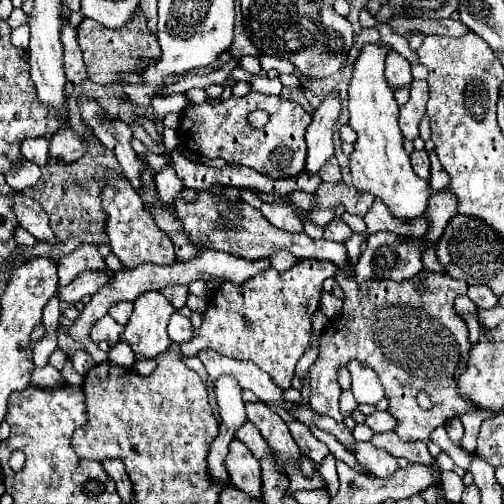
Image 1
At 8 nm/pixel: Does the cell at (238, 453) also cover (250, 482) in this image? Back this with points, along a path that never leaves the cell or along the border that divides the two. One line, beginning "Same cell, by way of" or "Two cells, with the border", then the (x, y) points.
Same cell, by way of (245, 468)

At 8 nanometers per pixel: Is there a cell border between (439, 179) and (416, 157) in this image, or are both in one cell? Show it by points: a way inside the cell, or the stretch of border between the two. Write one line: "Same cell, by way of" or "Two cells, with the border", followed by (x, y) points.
Two cells, with the border (428, 153), (429, 160), (431, 161), (430, 183)

